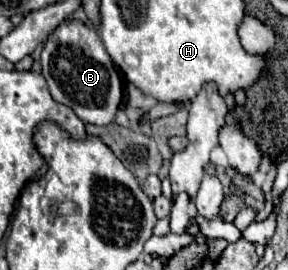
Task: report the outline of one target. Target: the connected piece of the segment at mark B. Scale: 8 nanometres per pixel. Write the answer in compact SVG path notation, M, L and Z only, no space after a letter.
M65 19L47 37L41 51L41 75L55 101L69 105L85 123L107 125L115 119L123 89L119 73L107 55L97 27L77 19Z

